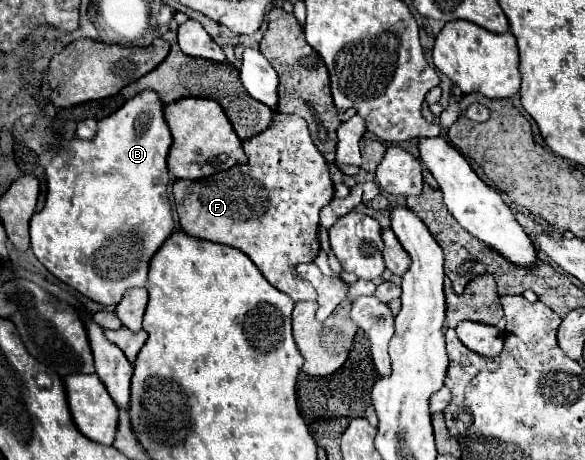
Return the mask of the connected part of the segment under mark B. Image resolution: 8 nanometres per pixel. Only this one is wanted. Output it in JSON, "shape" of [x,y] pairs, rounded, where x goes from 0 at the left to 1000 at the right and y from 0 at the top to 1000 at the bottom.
{"shape":[[[239,198],[198,246],[168,267],[161,302],[123,302],[109,311],[79,359],[79,446],[51,476],[55,546],[65,567],[106,615],[181,667],[195,667],[215,628],[250,620],[256,563],[297,498],[284,424],[291,393],[284,337],[294,315],[294,289],[280,259],[280,228],[267,198]]]}

